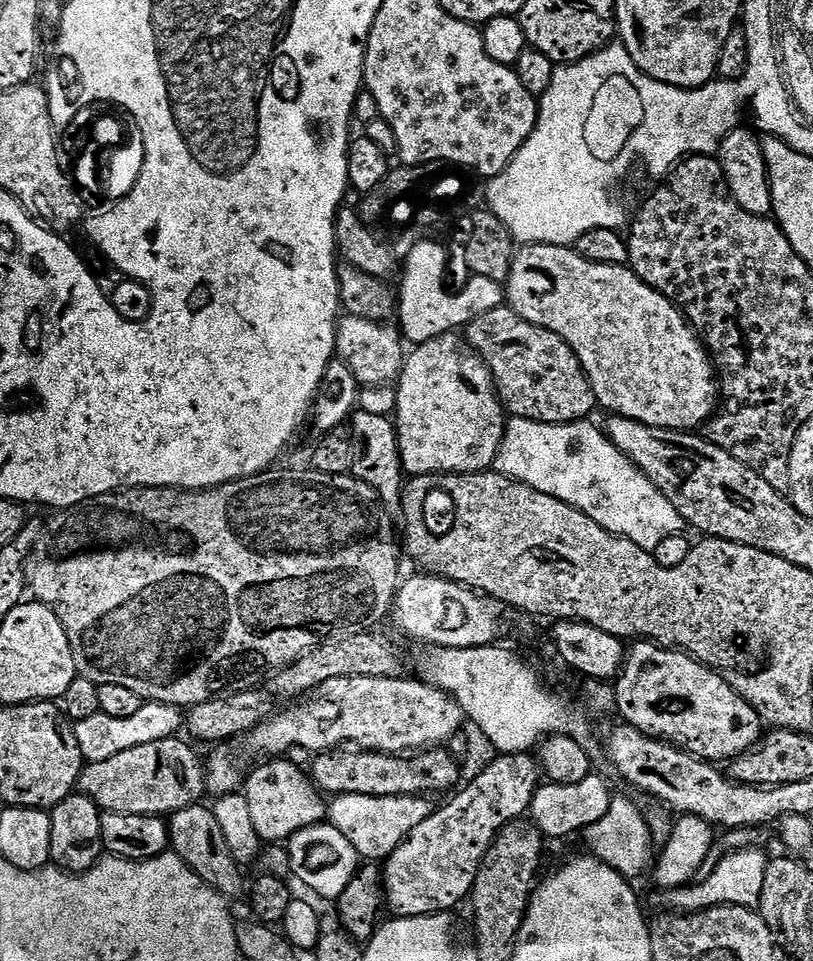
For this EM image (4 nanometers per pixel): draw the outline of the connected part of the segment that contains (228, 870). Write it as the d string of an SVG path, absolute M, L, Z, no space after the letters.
M190 802L182 810L171 813L166 820L168 826L168 842L171 851L176 853L202 882L206 882L210 887L215 888L221 896L229 901L245 899L246 880L240 873L240 864L236 861L236 856L232 853L232 848L228 845L228 836L224 833L224 828L220 825L220 820L208 808L196 802Z

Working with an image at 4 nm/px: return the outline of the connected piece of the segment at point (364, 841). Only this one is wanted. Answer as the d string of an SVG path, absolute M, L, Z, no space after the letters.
M337 796L327 805L327 819L346 834L357 857L364 862L383 862L421 822L434 814L433 801L427 796Z

